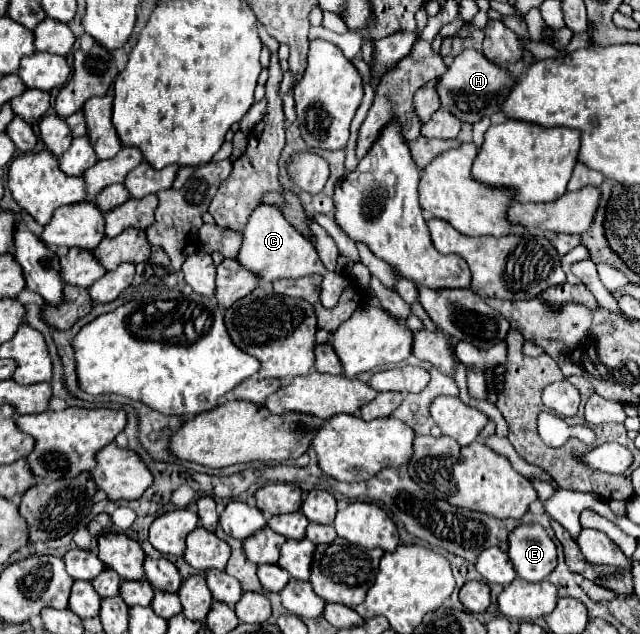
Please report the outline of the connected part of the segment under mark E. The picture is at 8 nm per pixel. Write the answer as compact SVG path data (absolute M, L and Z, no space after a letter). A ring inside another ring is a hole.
M523 523L511 531L507 553L517 575L525 581L543 581L557 563L555 543L537 523Z

